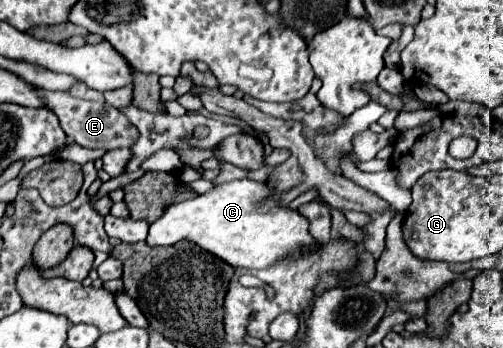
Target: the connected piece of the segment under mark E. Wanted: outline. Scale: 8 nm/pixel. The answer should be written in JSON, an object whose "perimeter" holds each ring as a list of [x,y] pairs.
{"perimeter":[[[45,89],[39,95],[47,103],[47,107],[59,117],[59,123],[61,123],[63,131],[67,133],[67,137],[83,147],[109,151],[109,149],[117,149],[117,147],[131,147],[139,137],[137,129],[127,121],[127,117],[121,115],[115,107],[111,107],[107,103],[83,101],[83,99],[71,97],[69,93],[53,93],[53,91],[45,91]]]}

